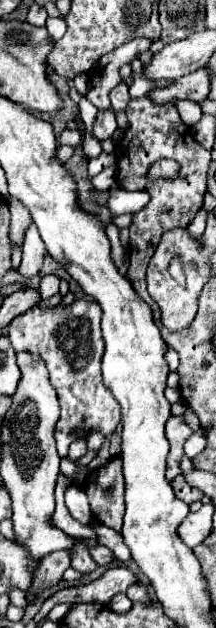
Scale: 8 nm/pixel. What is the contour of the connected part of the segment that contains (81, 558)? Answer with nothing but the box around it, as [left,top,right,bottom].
[70,539,98,573]

